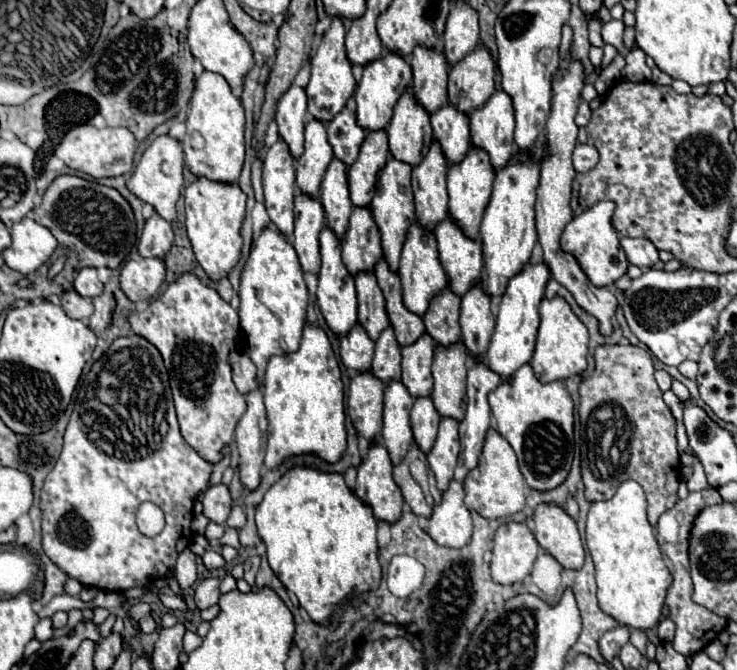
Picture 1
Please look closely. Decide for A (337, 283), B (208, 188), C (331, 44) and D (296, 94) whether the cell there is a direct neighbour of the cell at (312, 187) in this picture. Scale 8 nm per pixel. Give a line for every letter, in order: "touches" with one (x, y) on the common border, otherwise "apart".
A: apart
B: apart
C: touches (317, 120)
D: touches (303, 139)

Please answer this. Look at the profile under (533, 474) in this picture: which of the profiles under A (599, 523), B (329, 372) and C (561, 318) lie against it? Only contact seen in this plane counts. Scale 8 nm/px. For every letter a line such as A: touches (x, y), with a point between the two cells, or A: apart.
A: apart
B: apart
C: touches (541, 381)

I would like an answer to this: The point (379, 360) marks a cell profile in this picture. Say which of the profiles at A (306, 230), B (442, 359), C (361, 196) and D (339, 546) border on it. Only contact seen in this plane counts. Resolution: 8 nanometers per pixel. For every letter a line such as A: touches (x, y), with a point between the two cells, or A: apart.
A: apart
B: apart
C: apart
D: apart

